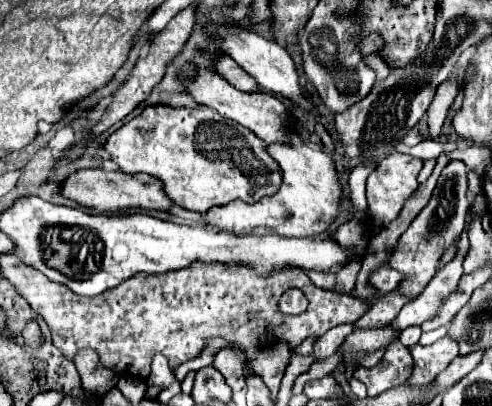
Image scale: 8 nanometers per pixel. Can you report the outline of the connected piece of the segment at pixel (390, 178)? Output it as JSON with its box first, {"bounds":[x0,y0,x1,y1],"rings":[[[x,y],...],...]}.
{"bounds":[363,152,423,232],"rings":[[[393,152],[377,164],[377,168],[367,178],[369,206],[367,206],[367,218],[363,220],[363,226],[365,226],[367,232],[381,230],[381,228],[389,226],[399,216],[399,210],[405,206],[405,202],[411,198],[411,194],[419,186],[417,174],[419,174],[421,168],[423,168],[423,160],[413,158],[409,154],[401,154],[401,152]]]}

